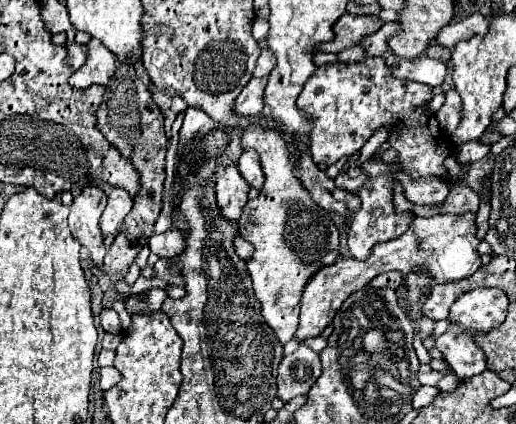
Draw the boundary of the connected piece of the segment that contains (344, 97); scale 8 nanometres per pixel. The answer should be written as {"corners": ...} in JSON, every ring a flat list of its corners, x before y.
{"corners":[[373,57,363,63,319,67,305,83,297,105,315,121,309,153,317,165,333,165,339,157,353,155,353,151,359,151,377,127,391,125,391,147,399,153,397,161,403,163,403,169,409,175,435,175,447,183,461,183,479,193,481,181,493,169,493,157,487,155,477,163,459,165,449,135,439,129,435,115,425,111,425,103,429,103,431,97,433,91,429,85,395,79,385,65,385,57]]}

